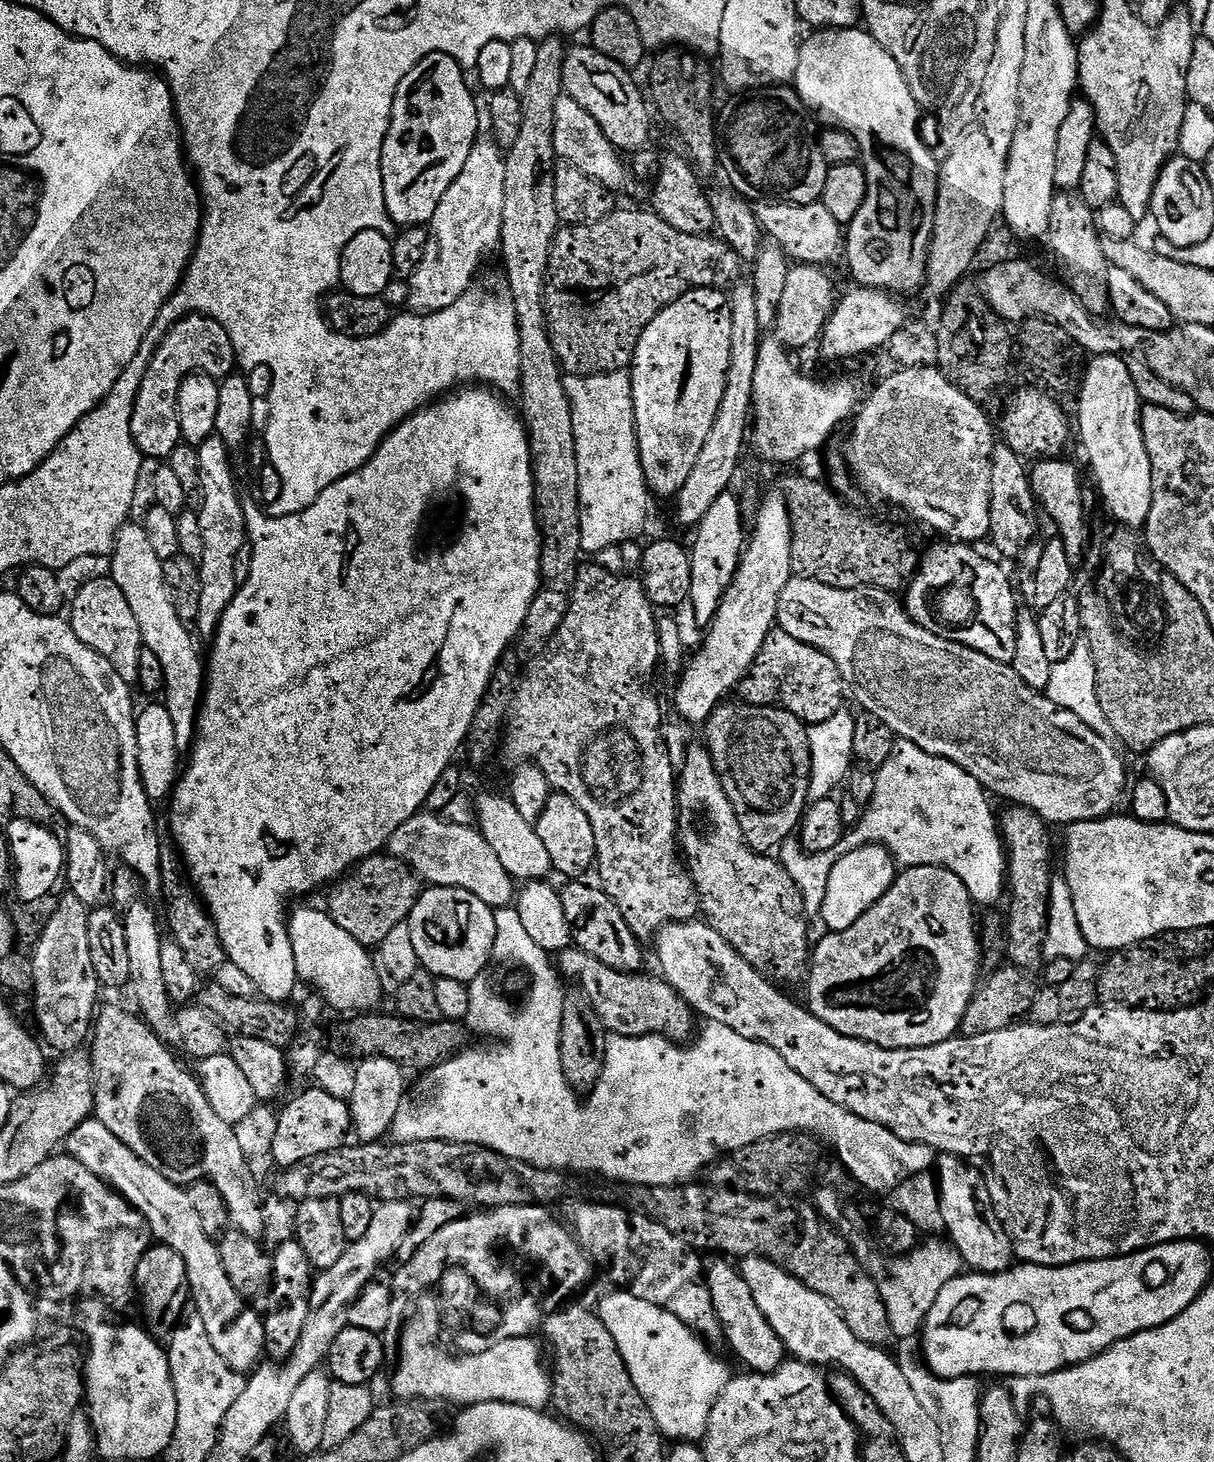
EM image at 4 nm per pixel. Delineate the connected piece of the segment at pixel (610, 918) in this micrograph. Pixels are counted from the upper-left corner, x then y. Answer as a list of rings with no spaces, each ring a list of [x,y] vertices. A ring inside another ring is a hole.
[[[572,882],[568,892],[563,893],[564,909],[572,931],[573,945],[579,951],[590,954],[598,962],[619,972],[639,973],[644,964],[642,941],[626,926],[622,910],[610,899],[608,893],[599,887],[587,888],[584,882]]]

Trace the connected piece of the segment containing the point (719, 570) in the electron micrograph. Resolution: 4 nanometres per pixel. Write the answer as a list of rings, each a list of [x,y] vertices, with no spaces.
[[[735,491],[723,492],[710,506],[706,518],[695,529],[696,545],[691,545],[692,558],[692,594],[690,608],[696,611],[696,620],[703,626],[711,625],[716,612],[728,593],[732,579],[740,565],[740,557],[746,547],[746,527],[740,513],[740,498]]]

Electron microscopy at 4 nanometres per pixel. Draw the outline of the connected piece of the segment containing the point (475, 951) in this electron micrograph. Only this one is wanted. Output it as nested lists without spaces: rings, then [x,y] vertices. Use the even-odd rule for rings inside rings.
[[[425,887],[406,923],[412,931],[421,969],[444,982],[472,981],[487,969],[484,967],[496,951],[495,911],[470,890]]]

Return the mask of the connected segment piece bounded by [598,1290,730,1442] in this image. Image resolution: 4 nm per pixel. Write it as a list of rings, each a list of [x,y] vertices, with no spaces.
[[[614,1291],[616,1292],[601,1298],[598,1315],[606,1330],[614,1334],[614,1342],[618,1342],[618,1350],[630,1370],[630,1378],[634,1378],[638,1394],[642,1394],[642,1398],[650,1406],[658,1422],[658,1430],[668,1442],[703,1441],[708,1434],[708,1427],[712,1425],[712,1416],[716,1413],[720,1395],[728,1385],[730,1371],[728,1372],[727,1366],[711,1352],[713,1349],[674,1314],[636,1298],[631,1292]]]

